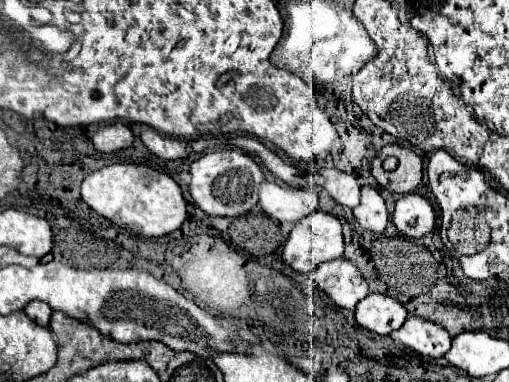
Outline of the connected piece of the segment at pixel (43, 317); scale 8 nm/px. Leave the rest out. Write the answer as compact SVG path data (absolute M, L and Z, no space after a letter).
M29 302L29 306L25 306L25 314L39 326L49 326L49 318L53 310L45 302Z

